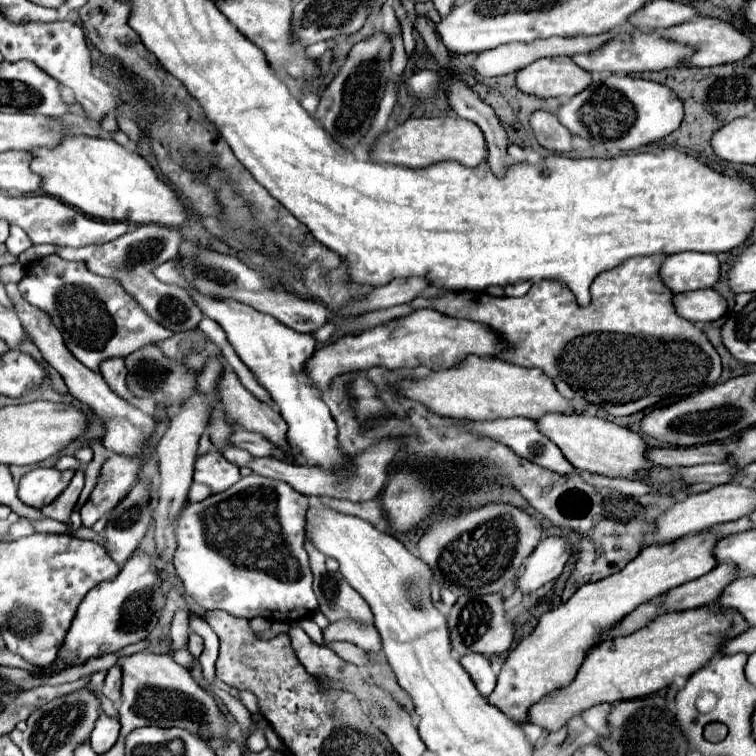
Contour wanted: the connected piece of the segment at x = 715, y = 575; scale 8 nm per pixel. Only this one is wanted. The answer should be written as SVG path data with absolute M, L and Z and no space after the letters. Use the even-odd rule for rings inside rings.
M720 563L710 573L670 589L664 595L662 605L666 611L686 611L714 603L722 595L724 587L736 579L736 575L738 571L732 567L732 563Z

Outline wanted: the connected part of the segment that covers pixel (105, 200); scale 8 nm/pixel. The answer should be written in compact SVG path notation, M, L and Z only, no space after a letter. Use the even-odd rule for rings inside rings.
M64 135L56 147L34 147L30 153L30 169L32 173L40 175L40 189L52 197L58 197L60 201L78 207L82 213L104 219L104 221L130 221L130 223L156 223L166 227L178 227L186 221L184 207L180 205L176 193L170 185L158 179L156 171L150 167L148 161L144 161L138 153L118 145L112 139L96 139L86 135Z

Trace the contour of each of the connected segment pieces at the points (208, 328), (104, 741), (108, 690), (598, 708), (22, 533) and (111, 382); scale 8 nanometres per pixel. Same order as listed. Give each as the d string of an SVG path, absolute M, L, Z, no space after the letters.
M204 317L204 319L200 321L198 329L200 329L200 331L204 331L204 335L208 335L208 337L210 337L218 347L220 347L220 351L226 351L228 347L232 347L232 345L228 343L228 339L226 339L226 335L224 335L222 327L220 327L216 321L212 321L212 319Z
M102 713L100 719L96 721L92 735L90 735L90 745L96 751L96 755L104 755L116 743L118 731L120 731L118 719L110 719Z
M114 665L108 669L108 675L106 675L106 681L104 681L104 687L102 687L102 693L106 697L110 697L112 701L120 699L120 683L122 683L122 675L120 675L120 665Z
M604 703L604 705L594 705L590 709L586 709L582 713L582 719L586 721L586 725L590 729L594 729L600 737L606 737L608 735L608 715L612 711L612 705Z
M20 519L10 527L10 533L8 533L6 541L14 541L14 539L20 539L20 537L26 537L26 535L32 535L32 533L36 533L34 525L28 519Z
M114 357L114 359L106 359L100 365L100 373L104 377L104 381L108 383L108 387L120 395L126 401L132 401L132 393L126 389L126 367L124 367L124 359L122 357Z

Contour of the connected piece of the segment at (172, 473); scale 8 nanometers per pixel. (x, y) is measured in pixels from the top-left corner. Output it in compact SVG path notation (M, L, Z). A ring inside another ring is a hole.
M210 359L204 367L204 371L198 375L198 393L192 395L172 417L168 431L156 445L156 457L160 467L160 485L158 485L158 505L154 507L154 541L156 541L156 553L164 563L170 563L176 553L176 517L180 517L180 511L188 505L188 489L192 485L192 473L194 473L194 461L196 461L196 449L198 439L206 429L206 423L210 419L210 411L218 403L216 397L216 379L222 373L222 365L216 359Z

